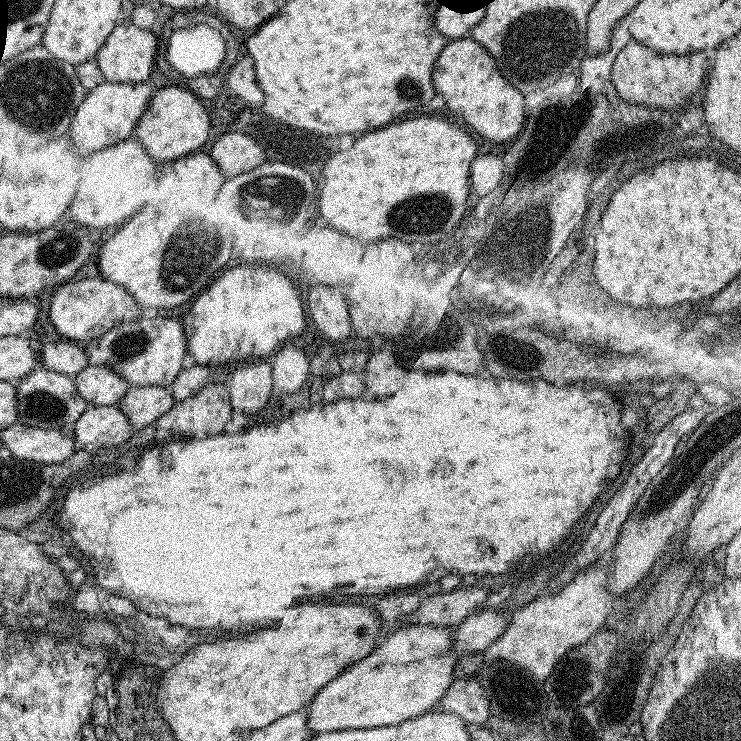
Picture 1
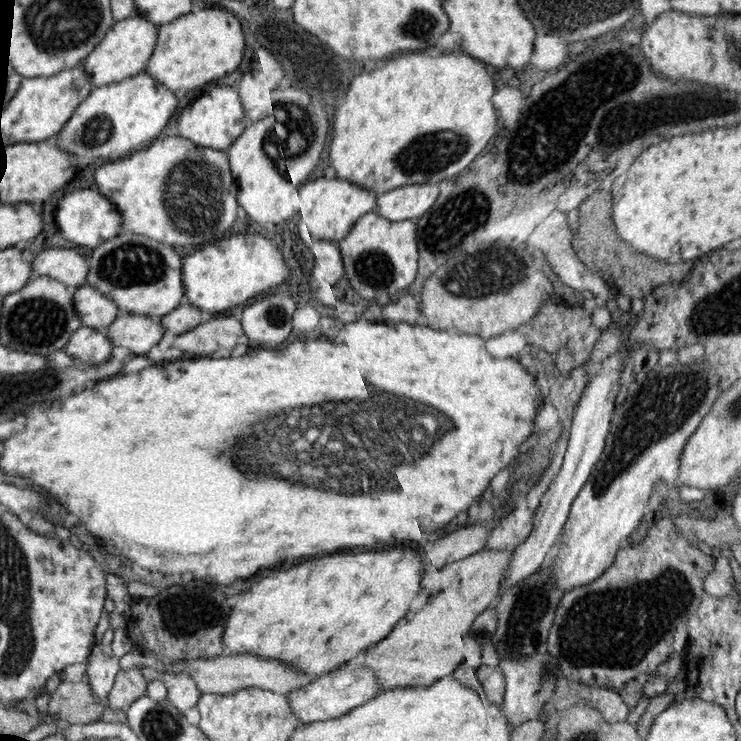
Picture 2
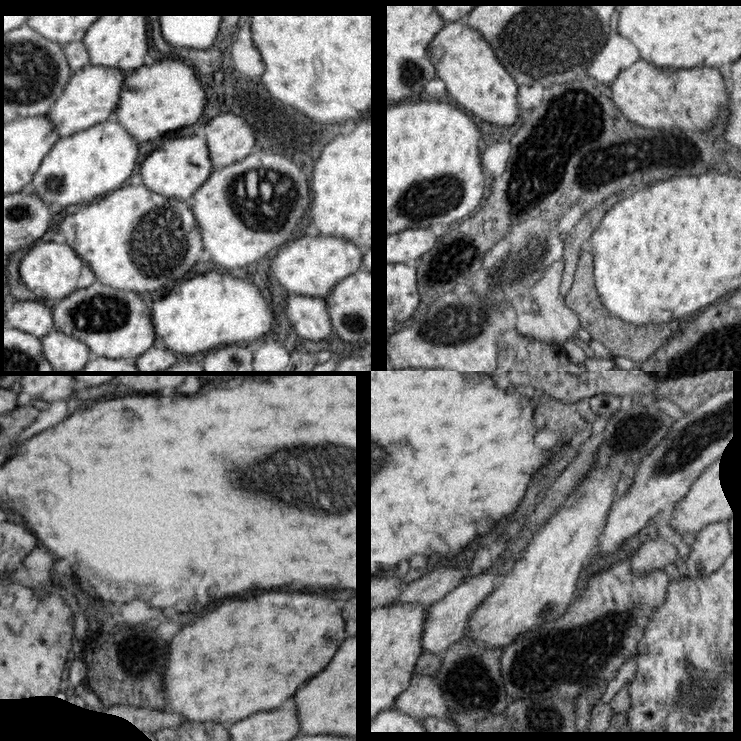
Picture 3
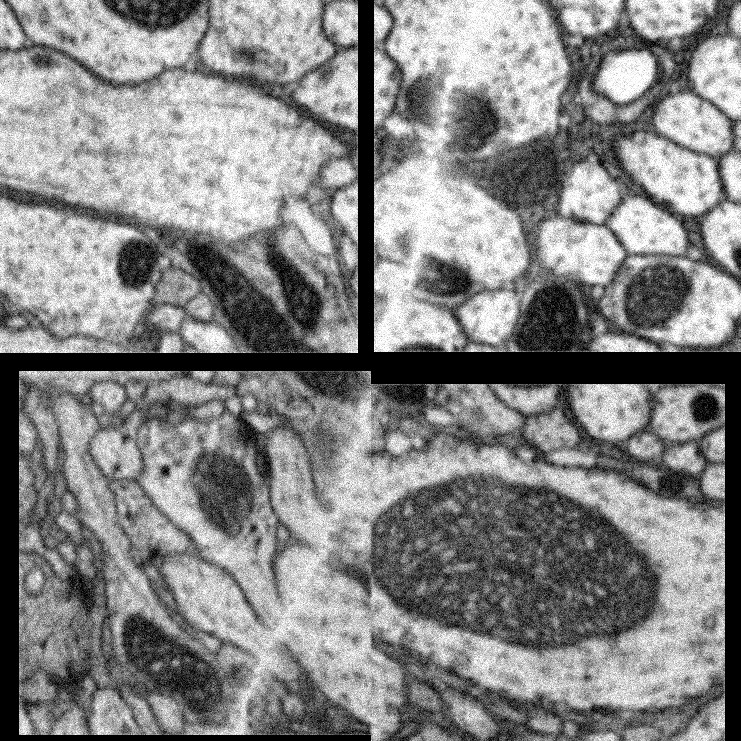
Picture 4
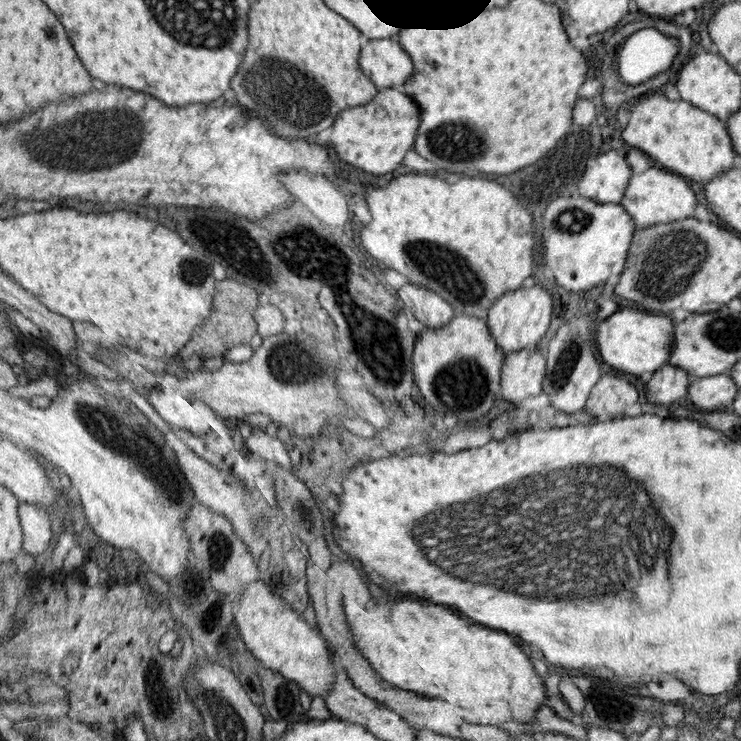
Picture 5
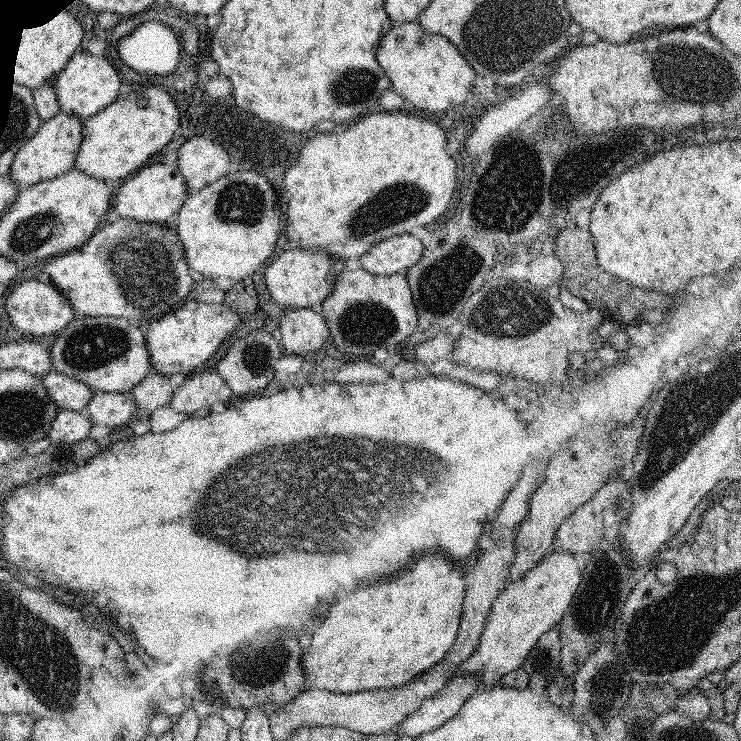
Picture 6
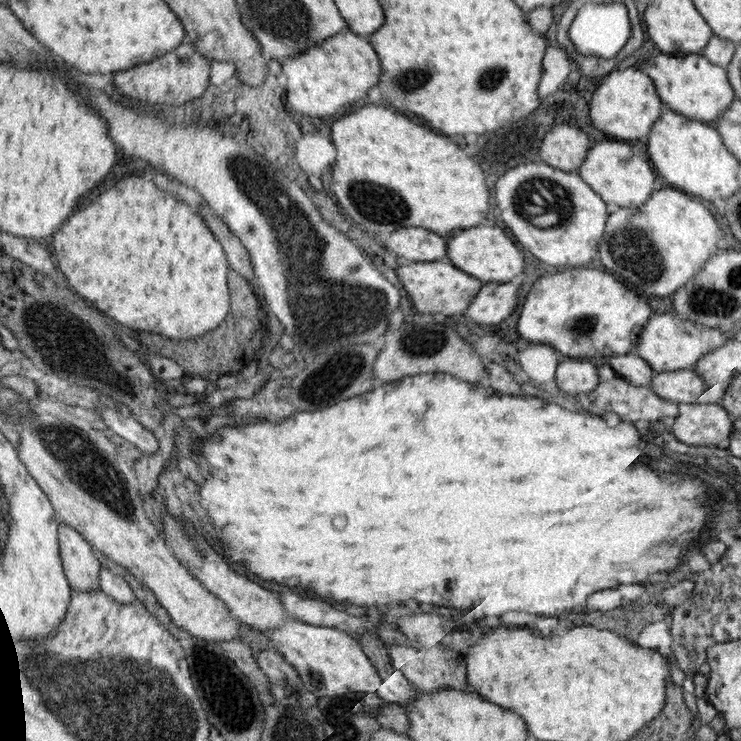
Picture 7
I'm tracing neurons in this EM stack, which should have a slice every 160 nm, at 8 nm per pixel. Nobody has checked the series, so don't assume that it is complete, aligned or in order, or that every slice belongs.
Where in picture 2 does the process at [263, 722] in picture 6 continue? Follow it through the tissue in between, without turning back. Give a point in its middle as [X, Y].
[183, 693]

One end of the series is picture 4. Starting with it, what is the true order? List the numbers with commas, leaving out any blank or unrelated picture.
4, 5, 6, 2, 3, 1, 7

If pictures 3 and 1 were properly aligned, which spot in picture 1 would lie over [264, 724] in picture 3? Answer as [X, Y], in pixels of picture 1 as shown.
[311, 721]

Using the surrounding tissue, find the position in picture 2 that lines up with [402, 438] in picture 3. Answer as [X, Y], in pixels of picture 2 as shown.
[442, 405]

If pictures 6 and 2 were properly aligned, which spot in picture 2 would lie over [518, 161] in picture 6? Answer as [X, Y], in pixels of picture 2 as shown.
[558, 122]

